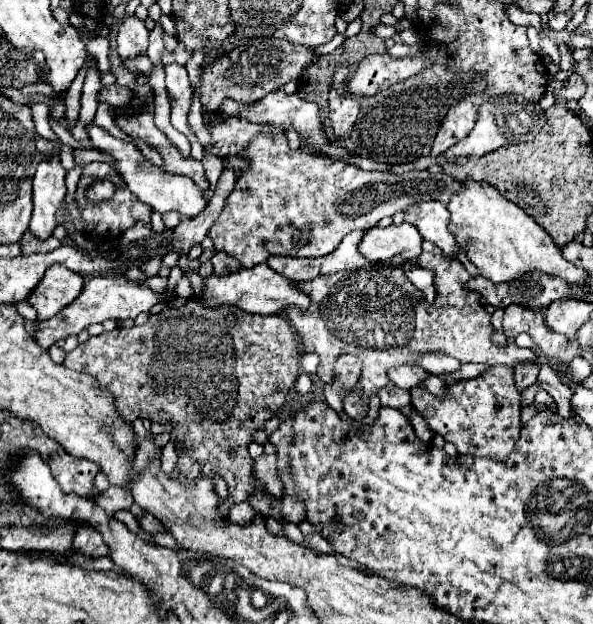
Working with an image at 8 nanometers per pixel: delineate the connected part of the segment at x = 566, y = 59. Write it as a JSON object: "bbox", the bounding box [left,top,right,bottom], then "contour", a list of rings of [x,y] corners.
{"bbox":[557,43,576,71],"contour":[[[565,43],[557,44],[557,47],[561,54],[560,69],[562,69],[562,71],[570,71],[570,69],[576,65],[571,52]]]}

